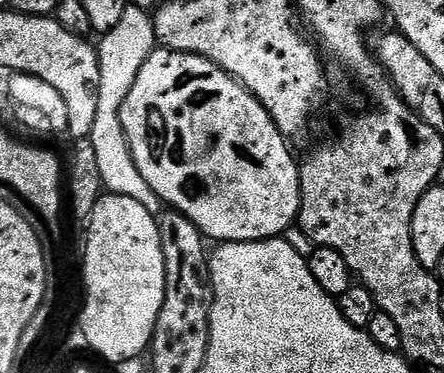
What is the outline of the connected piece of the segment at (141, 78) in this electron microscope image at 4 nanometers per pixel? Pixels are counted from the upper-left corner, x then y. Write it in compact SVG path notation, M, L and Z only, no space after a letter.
M156 47L151 57L145 62L145 66L141 66L141 70L133 82L133 90L129 90L129 94L121 106L120 116L124 134L128 138L129 150L133 154L133 162L137 162L137 168L141 170L141 178L145 178L145 182L149 182L149 186L168 209L185 214L185 218L189 218L193 222L193 226L197 226L208 241L244 244L254 240L273 240L290 231L298 221L299 207L301 206L299 164L291 157L291 152L287 149L288 137L279 131L273 118L265 110L265 106L261 106L259 99L247 91L225 69L218 68L211 60L206 60L203 56L194 56L188 52L172 52L170 48Z

